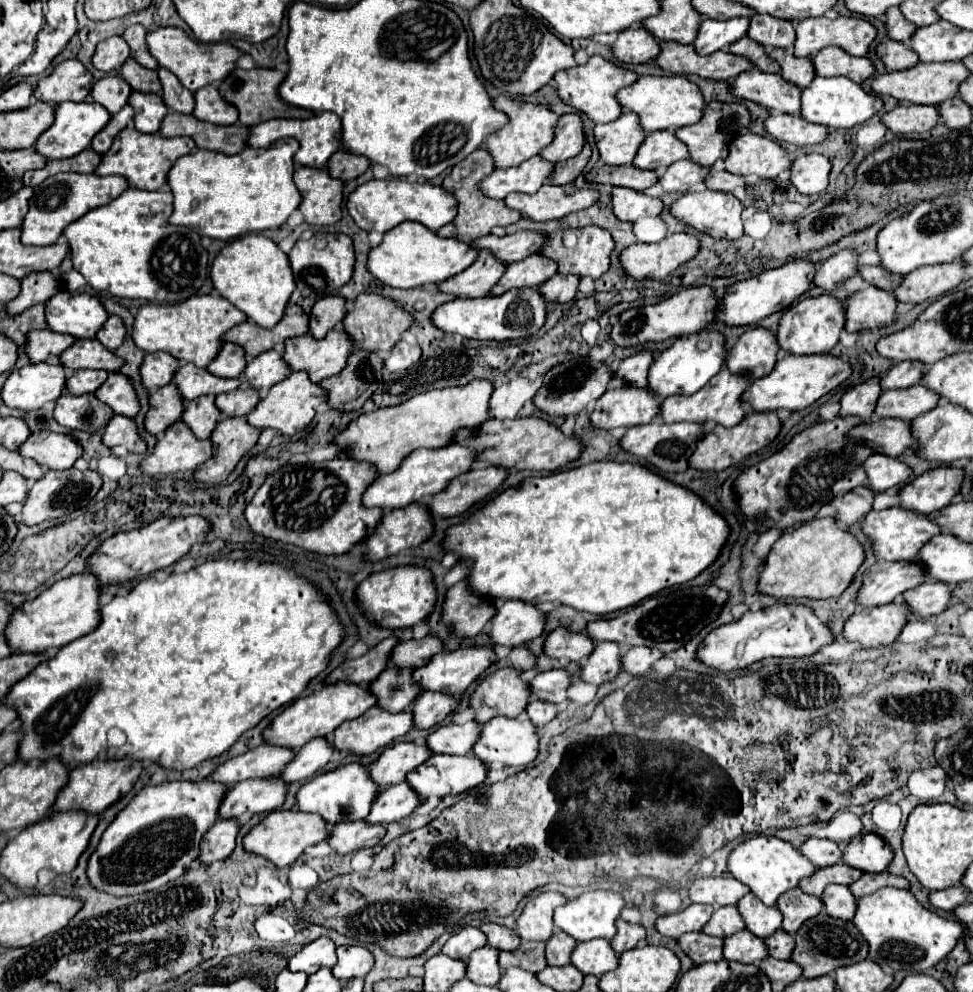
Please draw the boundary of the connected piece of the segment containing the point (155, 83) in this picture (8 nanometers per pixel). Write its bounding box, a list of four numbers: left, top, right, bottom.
[118,58,162,94]

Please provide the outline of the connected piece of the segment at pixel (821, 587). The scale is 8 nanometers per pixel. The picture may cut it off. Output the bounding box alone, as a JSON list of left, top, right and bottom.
[758,516,864,598]

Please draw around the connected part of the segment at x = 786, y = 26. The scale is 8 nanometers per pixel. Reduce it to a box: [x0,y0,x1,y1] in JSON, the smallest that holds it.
[746,14,794,50]

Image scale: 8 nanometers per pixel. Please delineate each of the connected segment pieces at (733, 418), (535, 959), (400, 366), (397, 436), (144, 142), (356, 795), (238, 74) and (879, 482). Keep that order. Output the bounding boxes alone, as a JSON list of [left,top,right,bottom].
[[660,368,750,426],[498,942,546,974],[384,342,420,372],[334,380,494,474],[94,128,196,190],[296,762,380,824],[218,68,314,126],[864,454,912,492]]

